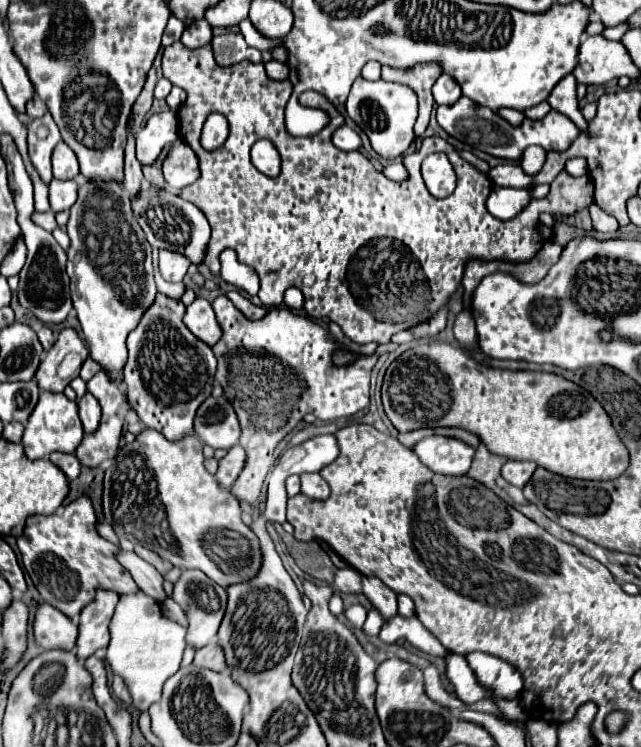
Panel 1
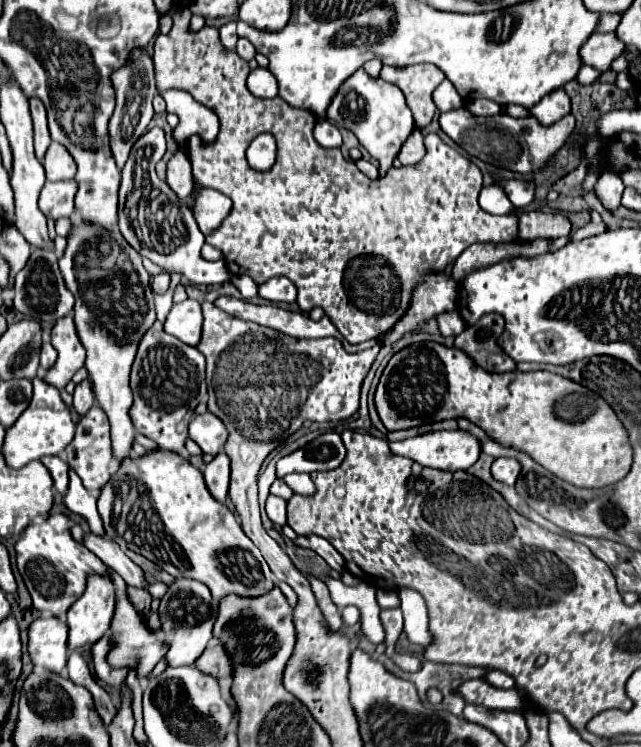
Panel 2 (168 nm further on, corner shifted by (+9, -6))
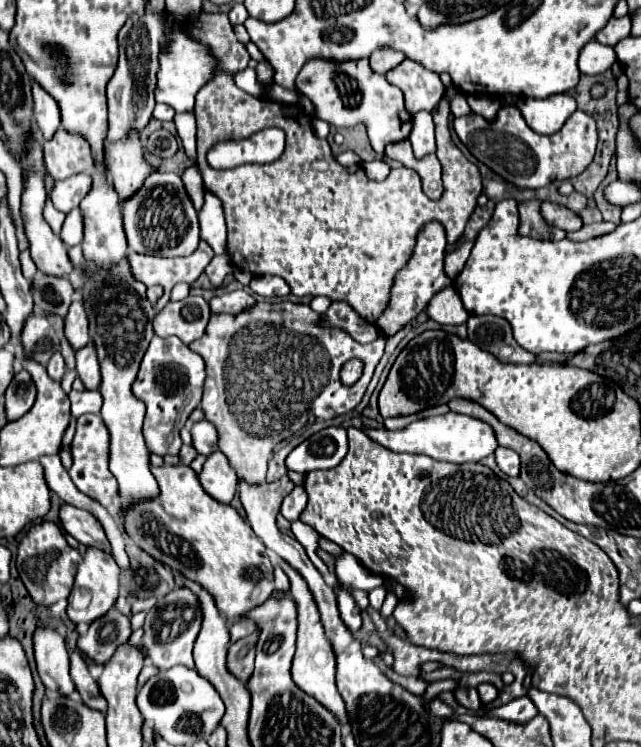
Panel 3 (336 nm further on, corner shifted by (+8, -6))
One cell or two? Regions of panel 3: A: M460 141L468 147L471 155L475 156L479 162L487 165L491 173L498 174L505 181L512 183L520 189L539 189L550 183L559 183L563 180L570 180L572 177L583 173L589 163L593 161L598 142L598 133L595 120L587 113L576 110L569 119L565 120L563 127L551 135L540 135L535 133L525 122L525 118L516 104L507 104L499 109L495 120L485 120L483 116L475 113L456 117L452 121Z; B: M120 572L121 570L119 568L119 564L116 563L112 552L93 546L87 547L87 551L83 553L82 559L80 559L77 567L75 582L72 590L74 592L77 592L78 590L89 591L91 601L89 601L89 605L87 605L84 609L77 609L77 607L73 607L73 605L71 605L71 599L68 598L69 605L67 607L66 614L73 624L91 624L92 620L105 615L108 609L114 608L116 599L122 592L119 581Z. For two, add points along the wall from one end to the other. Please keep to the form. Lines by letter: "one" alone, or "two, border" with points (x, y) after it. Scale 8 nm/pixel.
A: one
B: one

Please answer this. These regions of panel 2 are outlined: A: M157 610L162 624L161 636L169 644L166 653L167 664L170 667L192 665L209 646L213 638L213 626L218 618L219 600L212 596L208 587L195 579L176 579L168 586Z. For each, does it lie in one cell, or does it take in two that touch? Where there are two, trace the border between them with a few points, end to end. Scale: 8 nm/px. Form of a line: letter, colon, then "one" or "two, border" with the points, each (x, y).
A: one

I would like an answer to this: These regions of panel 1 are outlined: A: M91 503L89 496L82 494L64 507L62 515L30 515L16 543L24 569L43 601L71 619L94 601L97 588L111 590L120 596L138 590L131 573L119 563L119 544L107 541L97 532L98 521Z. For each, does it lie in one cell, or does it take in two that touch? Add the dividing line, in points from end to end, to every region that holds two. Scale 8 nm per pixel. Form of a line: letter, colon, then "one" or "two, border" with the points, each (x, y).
A: one

